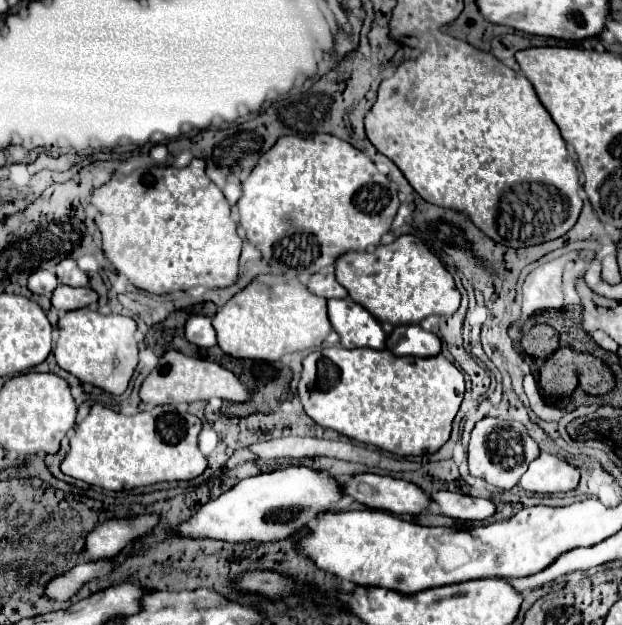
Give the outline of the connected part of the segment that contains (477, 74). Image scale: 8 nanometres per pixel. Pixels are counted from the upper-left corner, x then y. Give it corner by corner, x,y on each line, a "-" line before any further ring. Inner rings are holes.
440,33
436,37
436,41
430,43
426,49
422,49
416,59
404,61
392,77
388,77
380,83
378,99
376,99
374,107
370,109
370,113
366,115
364,123
366,123
366,137
370,139
370,143
382,155
386,155
392,163
396,163
396,167
404,173
408,183
416,189
416,193
424,201
468,213
468,217
474,221
474,225
482,233
486,233
488,237
492,237
494,241
498,241
506,247
520,249
520,247
532,247
532,245
540,245
540,243
558,239
564,233
568,233
574,227
574,223
578,221
578,215
582,211
582,199
578,197
578,169
576,169
574,161
568,159
566,143
562,143
562,135
560,135
556,123
552,121
552,117
548,115
548,111
544,109
544,105
540,103
540,99
536,97
532,83
522,73
516,73
510,67
506,67
504,63
500,63
494,55
472,47
466,41

